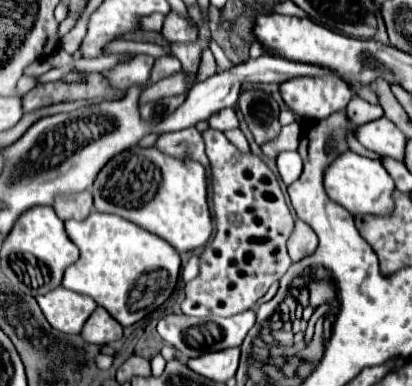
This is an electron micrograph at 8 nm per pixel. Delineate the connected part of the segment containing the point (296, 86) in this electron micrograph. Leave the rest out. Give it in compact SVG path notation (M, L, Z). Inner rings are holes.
M303 76L279 84L285 104L303 120L323 120L333 112L345 110L353 98L351 86L335 76Z

